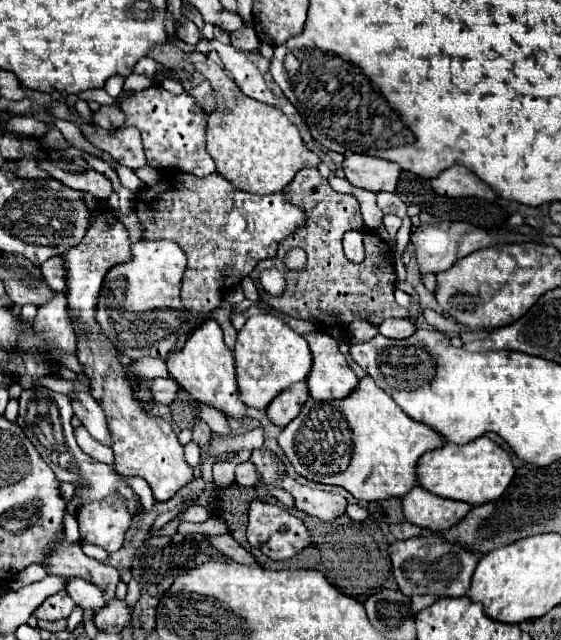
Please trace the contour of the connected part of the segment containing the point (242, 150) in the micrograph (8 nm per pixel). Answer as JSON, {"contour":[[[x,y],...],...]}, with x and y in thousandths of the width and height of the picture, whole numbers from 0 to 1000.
{"contour":[[[276,69],[266,78],[266,91],[287,97],[298,106],[308,106],[316,94],[333,91],[348,100],[348,106],[380,131],[398,153],[398,166],[373,178],[369,194],[369,238],[387,256],[387,272],[415,288],[419,297],[447,300],[447,303],[490,303],[501,300],[508,288],[522,281],[522,275],[547,259],[565,259],[572,247],[551,238],[537,219],[533,203],[515,191],[515,184],[487,166],[458,159],[437,150],[422,131],[401,119],[401,109],[376,97],[369,88],[355,81],[326,84],[308,69]]]}

